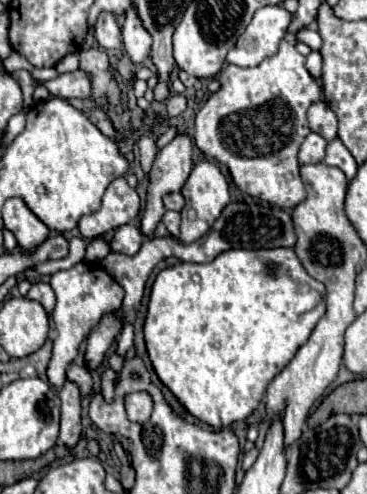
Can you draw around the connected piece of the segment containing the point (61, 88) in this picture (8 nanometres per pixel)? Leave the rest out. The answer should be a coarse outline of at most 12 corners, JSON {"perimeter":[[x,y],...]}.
{"perimeter":[[83,70],[43,82],[51,96],[85,100],[91,76]]}

